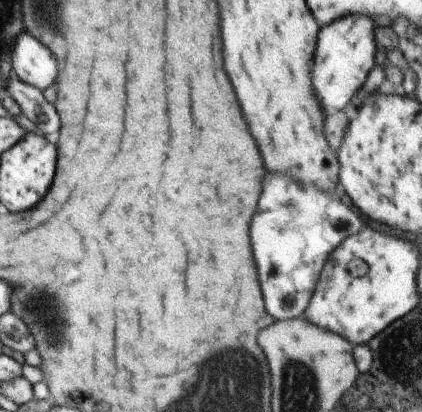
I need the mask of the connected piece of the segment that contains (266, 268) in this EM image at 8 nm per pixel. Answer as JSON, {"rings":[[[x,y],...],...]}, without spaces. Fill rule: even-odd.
{"rings":[[[268,173],[264,177],[264,191],[258,201],[258,211],[250,225],[250,245],[262,285],[266,311],[274,319],[300,318],[310,304],[321,272],[330,255],[343,243],[344,239],[362,229],[360,217],[342,201],[332,199],[328,193],[313,184],[302,184],[291,176]]]}

